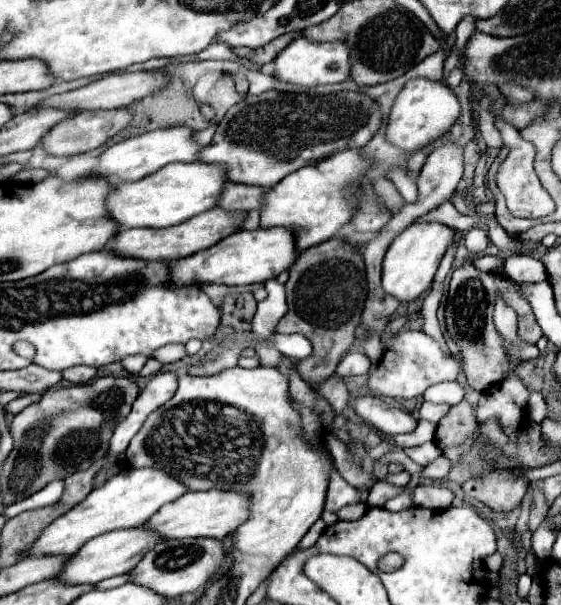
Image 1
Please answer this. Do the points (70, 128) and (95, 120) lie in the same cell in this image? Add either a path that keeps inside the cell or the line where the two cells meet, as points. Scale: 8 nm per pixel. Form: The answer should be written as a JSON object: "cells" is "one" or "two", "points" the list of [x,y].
{"cells":"one","points":[[82,129]]}

